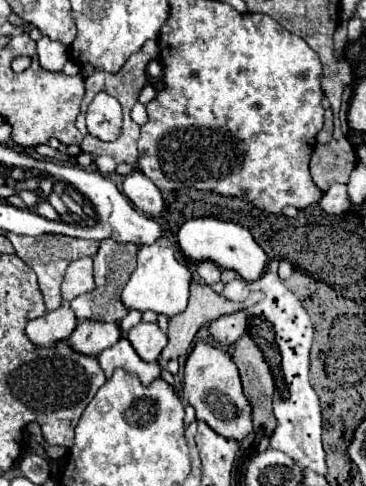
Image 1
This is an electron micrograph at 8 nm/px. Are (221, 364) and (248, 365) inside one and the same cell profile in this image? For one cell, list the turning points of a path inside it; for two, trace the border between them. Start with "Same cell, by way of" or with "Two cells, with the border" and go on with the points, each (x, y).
Two cells, with the border (230, 351), (233, 363), (235, 363), (238, 372), (240, 373), (244, 394), (247, 396), (247, 399), (249, 399), (253, 406), (252, 418), (254, 430)

